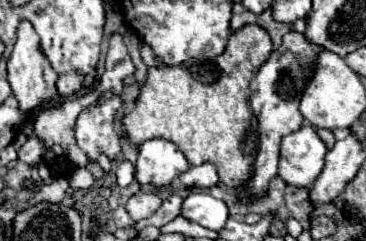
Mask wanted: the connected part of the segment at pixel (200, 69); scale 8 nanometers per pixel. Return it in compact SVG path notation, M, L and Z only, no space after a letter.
M245 25L241 31L231 33L223 55L211 61L187 61L179 67L149 67L149 79L141 87L135 109L123 117L127 137L131 143L141 145L149 139L167 139L175 143L191 165L213 163L219 173L219 181L227 187L241 187L253 177L253 163L259 151L257 119L249 107L249 83L259 67L269 59L273 51L271 37L259 25Z

